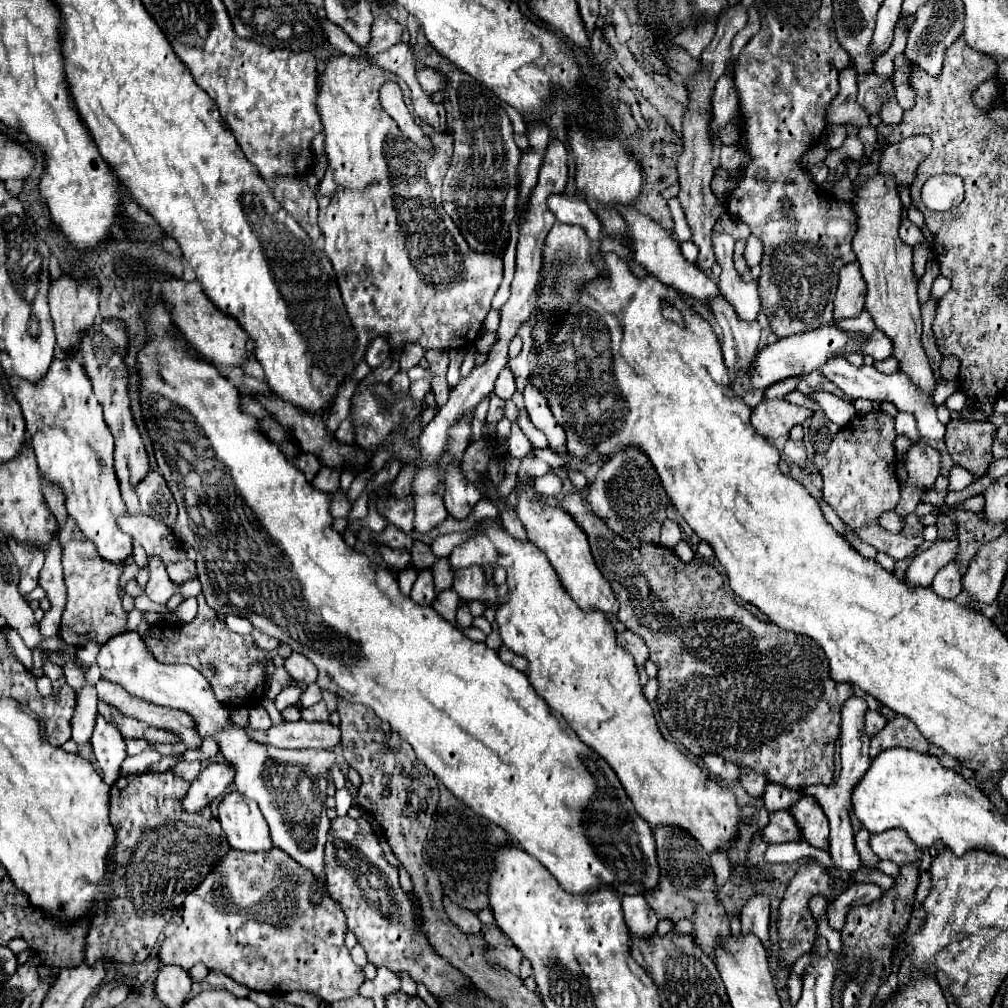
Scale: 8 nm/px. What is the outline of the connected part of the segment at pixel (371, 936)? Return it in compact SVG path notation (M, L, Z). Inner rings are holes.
M335 817L331 821L325 845L325 865L327 893L343 907L347 927L365 947L369 963L385 965L395 973L409 973L415 981L427 985L435 999L451 999L455 991L461 991L461 979L465 981L461 971L433 953L423 933L413 935L415 915L407 893L399 885L399 871L385 861L383 849L365 819Z

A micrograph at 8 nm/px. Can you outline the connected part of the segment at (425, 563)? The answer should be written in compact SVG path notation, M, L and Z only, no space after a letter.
M415 542L412 546L411 553L413 563L419 569L426 569L434 563L430 547L423 542Z

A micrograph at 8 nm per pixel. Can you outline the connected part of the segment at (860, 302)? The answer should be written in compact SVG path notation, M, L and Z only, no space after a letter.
M855 261L853 265L845 265L841 269L841 279L835 295L835 311L833 319L853 318L859 315L865 307L866 284L859 271L859 263Z

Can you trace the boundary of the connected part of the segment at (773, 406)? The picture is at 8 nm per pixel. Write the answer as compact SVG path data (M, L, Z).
M765 399L753 409L751 423L765 439L775 439L789 435L795 425L803 425L811 415L809 409L791 405L785 399Z

